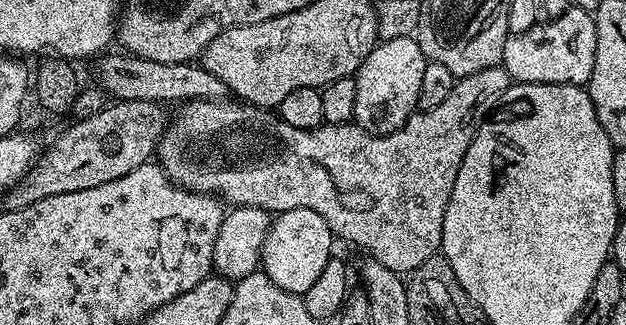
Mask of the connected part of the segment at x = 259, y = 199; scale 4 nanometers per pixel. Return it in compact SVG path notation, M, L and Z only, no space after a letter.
M497 66L478 70L478 74L459 77L450 90L450 95L445 98L435 110L415 111L404 125L398 130L394 130L385 136L378 136L367 132L359 124L326 124L319 128L310 130L298 130L298 126L290 126L290 122L281 120L275 111L266 108L256 108L252 104L243 103L235 98L225 98L223 100L189 100L183 105L184 108L176 117L167 121L165 130L160 136L160 143L156 145L154 153L165 174L181 188L188 189L189 192L206 192L209 196L219 197L221 201L229 205L241 208L242 206L254 206L266 210L270 214L279 214L286 210L314 210L314 214L322 214L330 226L333 237L349 240L352 244L357 244L360 248L368 251L367 255L373 260L382 262L386 270L394 270L401 274L411 274L415 268L422 266L432 256L441 251L442 242L442 222L446 218L446 206L452 201L452 191L454 190L454 178L458 178L458 166L462 166L462 158L466 158L466 150L470 150L470 142L474 134L480 129L480 125L493 115L496 103L504 100L504 95L508 87L513 84L512 75L503 68Z

